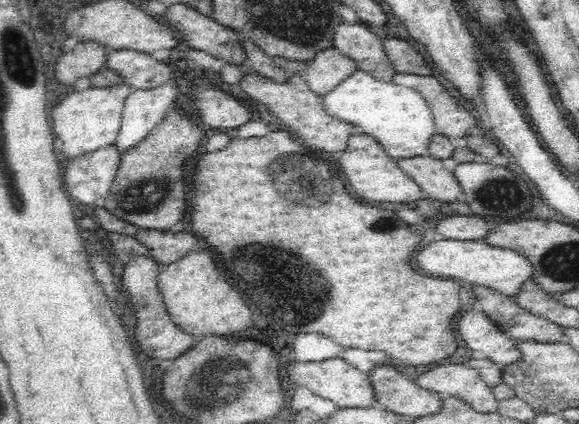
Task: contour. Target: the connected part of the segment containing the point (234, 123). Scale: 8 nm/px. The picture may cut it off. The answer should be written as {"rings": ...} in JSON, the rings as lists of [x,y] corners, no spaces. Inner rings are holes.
{"rings":[[[224,90],[202,92],[200,100],[196,100],[196,106],[202,110],[202,115],[198,115],[198,118],[214,129],[240,128],[254,120],[252,108]]]}

